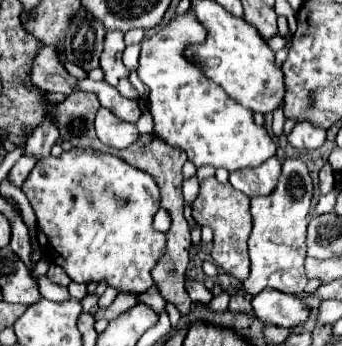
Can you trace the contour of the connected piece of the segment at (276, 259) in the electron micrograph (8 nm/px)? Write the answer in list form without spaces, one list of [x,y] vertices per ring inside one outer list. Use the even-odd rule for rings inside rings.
[[[289,157],[283,163],[279,183],[269,195],[259,195],[251,199],[251,217],[253,231],[249,237],[249,255],[251,255],[251,273],[245,281],[239,283],[249,295],[271,287],[283,293],[303,293],[307,285],[305,275],[305,235],[307,235],[307,215],[311,209],[313,181],[309,177],[307,165],[301,159]]]

